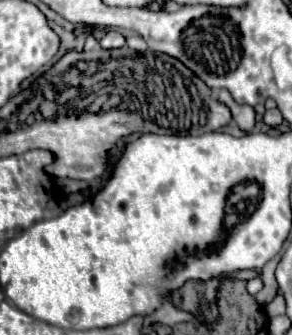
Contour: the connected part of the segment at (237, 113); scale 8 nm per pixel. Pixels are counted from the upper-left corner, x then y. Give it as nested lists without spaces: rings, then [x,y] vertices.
[[[221,89],[219,101],[225,103],[225,105],[231,109],[233,121],[237,121],[237,125],[239,125],[243,131],[247,131],[247,133],[253,131],[253,125],[255,125],[255,109],[253,109],[253,107],[247,107],[247,105],[243,105],[243,103],[235,103],[235,99],[231,99],[231,93],[229,93],[227,89]]]

